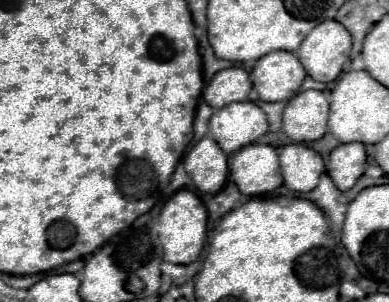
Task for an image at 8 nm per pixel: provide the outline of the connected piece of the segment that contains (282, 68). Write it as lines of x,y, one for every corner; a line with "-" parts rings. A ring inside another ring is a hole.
270,52
252,68
252,84
264,102
280,102
292,98
306,72
294,52

